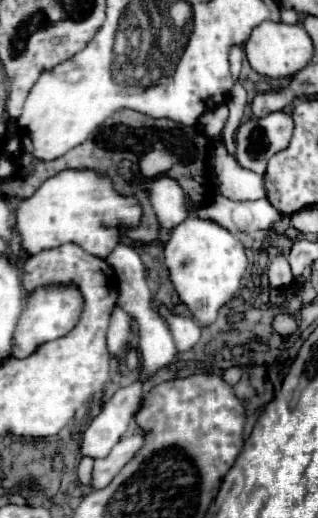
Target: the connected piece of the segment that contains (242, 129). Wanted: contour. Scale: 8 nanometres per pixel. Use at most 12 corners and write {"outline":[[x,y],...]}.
{"outline":[[285,112],[249,118],[235,132],[235,158],[263,176],[289,146]]}

